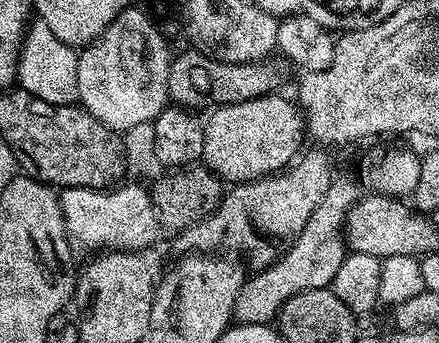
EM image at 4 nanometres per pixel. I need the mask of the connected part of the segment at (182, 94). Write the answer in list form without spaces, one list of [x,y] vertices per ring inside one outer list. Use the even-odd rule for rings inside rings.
[[[205,49],[186,50],[180,56],[175,55],[170,63],[168,76],[169,99],[181,107],[198,108],[205,102],[214,102],[215,107],[228,104],[240,104],[244,100],[263,98],[265,94],[281,91],[282,85],[290,78],[290,66],[279,56],[262,58],[259,62],[226,62]]]

